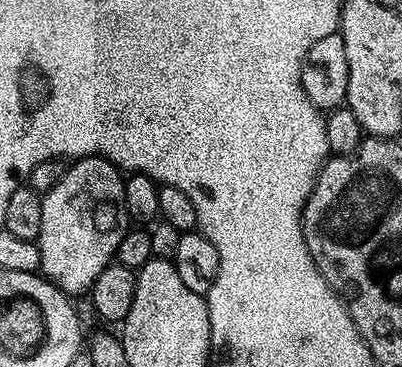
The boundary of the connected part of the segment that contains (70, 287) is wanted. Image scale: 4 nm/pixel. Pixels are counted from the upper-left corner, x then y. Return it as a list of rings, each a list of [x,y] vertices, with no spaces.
[[[85,155],[66,168],[63,179],[43,195],[43,227],[36,243],[41,248],[40,272],[62,293],[74,295],[92,290],[95,279],[116,258],[119,243],[131,229],[131,218],[125,206],[125,177],[101,155]]]

